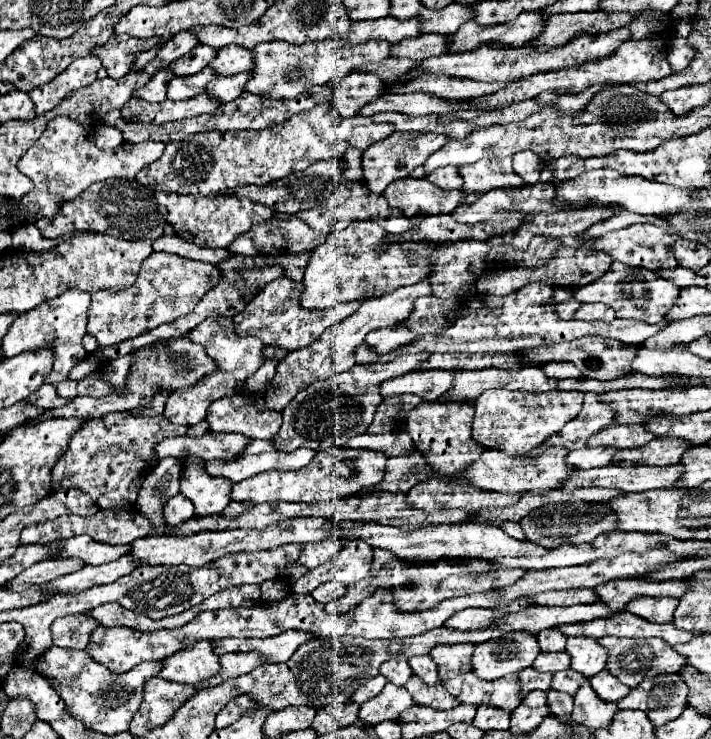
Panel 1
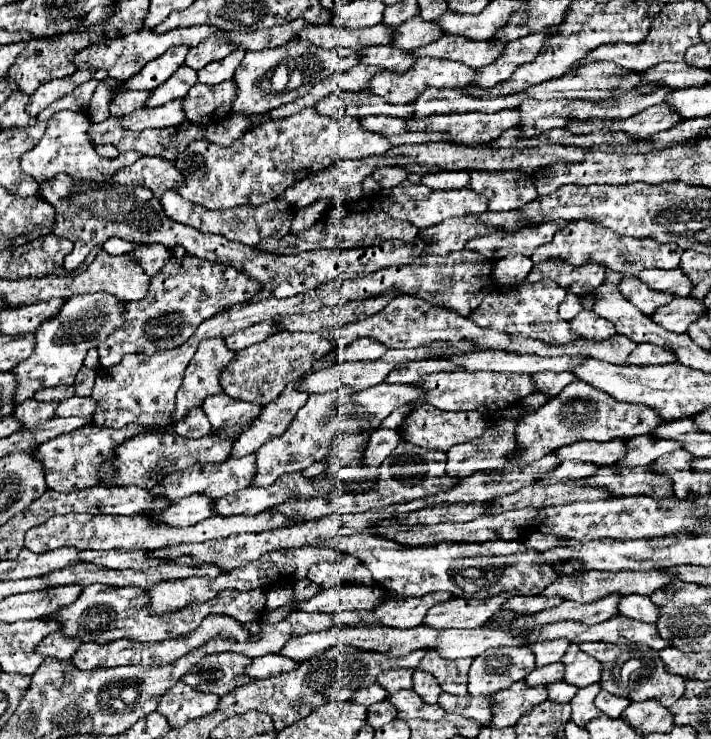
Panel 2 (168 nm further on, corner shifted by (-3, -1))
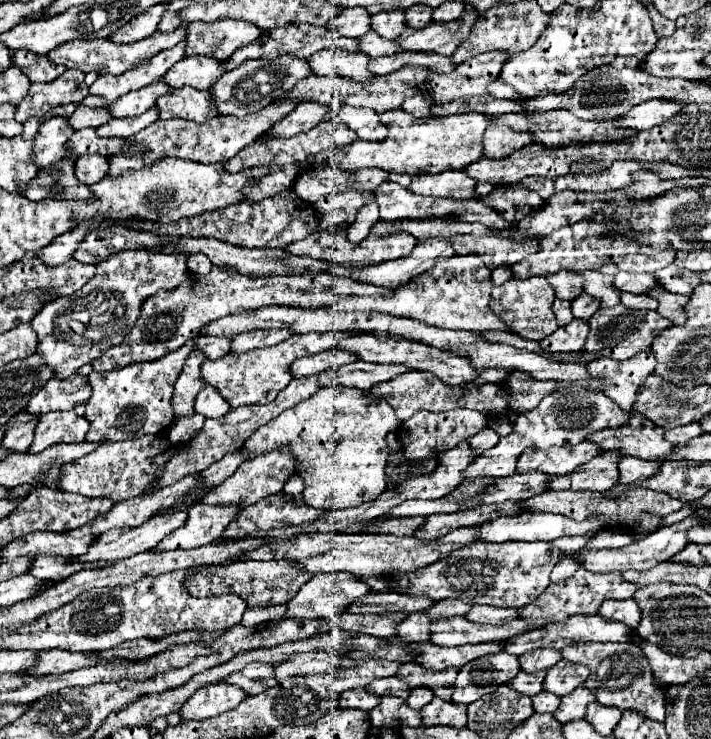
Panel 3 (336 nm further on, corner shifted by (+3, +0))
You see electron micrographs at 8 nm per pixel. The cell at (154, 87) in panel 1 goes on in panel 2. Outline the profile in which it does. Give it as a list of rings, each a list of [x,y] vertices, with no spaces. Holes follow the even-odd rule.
[[[124,91],[116,95],[116,99],[110,103],[110,115],[112,117],[126,117],[132,111],[146,105],[148,91]]]

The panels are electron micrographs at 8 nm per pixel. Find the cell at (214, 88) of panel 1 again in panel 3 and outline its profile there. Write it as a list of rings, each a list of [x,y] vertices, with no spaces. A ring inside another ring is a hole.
[[[182,86],[158,100],[156,108],[160,110],[160,118],[184,118],[196,124],[204,124],[206,120],[218,116],[216,104],[212,100],[210,90],[194,90],[190,86]]]

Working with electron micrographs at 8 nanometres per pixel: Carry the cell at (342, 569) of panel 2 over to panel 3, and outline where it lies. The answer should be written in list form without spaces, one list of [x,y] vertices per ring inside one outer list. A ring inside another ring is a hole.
[[[322,572],[314,574],[294,596],[294,600],[288,602],[288,612],[286,618],[334,618],[346,612],[346,608],[360,596],[368,592],[368,584],[360,582],[352,574],[334,574],[334,572]],[[352,584],[352,586],[350,586]]]

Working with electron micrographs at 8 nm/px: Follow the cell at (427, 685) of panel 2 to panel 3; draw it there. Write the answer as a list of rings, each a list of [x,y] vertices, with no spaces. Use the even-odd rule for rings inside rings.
[[[414,688],[412,692],[410,692],[410,696],[408,696],[408,704],[410,704],[410,708],[414,708],[414,710],[422,710],[430,700],[434,698],[434,694],[430,692],[430,688]]]

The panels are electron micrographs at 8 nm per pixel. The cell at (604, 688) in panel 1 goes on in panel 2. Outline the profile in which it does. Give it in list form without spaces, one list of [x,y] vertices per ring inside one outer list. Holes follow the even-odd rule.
[[[604,689],[600,691],[600,695],[596,697],[596,707],[606,715],[606,717],[612,717],[612,719],[616,719],[616,717],[620,717],[622,715],[622,711],[630,705],[630,701],[626,699],[626,697],[616,697],[616,695],[610,695],[610,693],[606,693]]]

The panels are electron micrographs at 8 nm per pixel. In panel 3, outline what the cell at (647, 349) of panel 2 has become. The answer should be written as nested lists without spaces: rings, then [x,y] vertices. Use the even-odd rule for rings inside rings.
[[[650,350],[638,352],[636,356],[628,360],[614,360],[614,358],[598,358],[588,362],[592,376],[604,376],[608,378],[608,384],[602,386],[590,386],[594,390],[602,390],[610,400],[614,400],[624,410],[632,410],[632,404],[636,400],[636,390],[640,388],[642,380],[654,372],[656,358]]]

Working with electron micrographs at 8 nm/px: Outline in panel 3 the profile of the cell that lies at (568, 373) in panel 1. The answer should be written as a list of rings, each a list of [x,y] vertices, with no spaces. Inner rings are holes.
[[[516,370],[508,376],[508,384],[512,386],[508,408],[512,408],[512,412],[516,412],[516,414],[536,408],[540,404],[540,400],[546,394],[554,392],[558,386],[556,380],[536,380],[530,374],[520,372],[520,370]]]

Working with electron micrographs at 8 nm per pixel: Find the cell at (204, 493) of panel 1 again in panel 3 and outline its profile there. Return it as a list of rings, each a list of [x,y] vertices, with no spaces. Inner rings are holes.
[[[174,510],[170,514],[154,514],[146,524],[138,528],[114,528],[96,538],[90,550],[78,558],[78,562],[114,562],[130,558],[134,554],[156,548],[168,534],[186,524],[188,510]]]

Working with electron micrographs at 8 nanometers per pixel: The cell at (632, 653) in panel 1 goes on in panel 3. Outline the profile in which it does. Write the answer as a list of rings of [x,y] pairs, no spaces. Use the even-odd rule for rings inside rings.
[[[584,642],[584,644],[570,644],[562,648],[562,658],[578,664],[586,664],[590,668],[590,676],[586,680],[586,688],[594,692],[596,700],[604,706],[616,706],[620,710],[636,710],[644,716],[664,722],[664,690],[656,686],[652,670],[648,666],[646,656],[636,644],[596,644],[596,642]]]

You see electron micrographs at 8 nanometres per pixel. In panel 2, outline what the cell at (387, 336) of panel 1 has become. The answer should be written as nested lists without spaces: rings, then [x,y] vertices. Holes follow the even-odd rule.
[[[368,337],[364,339],[356,339],[352,345],[348,345],[348,349],[344,353],[336,353],[332,357],[328,357],[328,361],[372,361],[372,359],[378,359],[386,353],[386,345],[382,343],[376,343]]]

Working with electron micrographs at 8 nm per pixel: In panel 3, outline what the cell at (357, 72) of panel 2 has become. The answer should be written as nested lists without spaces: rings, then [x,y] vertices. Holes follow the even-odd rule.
[[[282,100],[282,102],[270,104],[270,106],[254,112],[250,116],[242,116],[242,118],[238,118],[238,116],[216,116],[216,118],[210,118],[206,124],[194,124],[194,122],[182,120],[182,118],[156,120],[154,124],[150,124],[148,128],[138,132],[138,136],[130,138],[130,142],[146,144],[146,150],[148,150],[146,156],[118,156],[118,154],[112,156],[110,158],[110,176],[118,176],[124,170],[142,168],[142,166],[158,160],[160,156],[176,156],[176,158],[194,160],[194,162],[202,162],[202,164],[224,162],[228,158],[236,156],[250,142],[264,136],[278,120],[288,116],[298,104],[300,104],[300,100]]]

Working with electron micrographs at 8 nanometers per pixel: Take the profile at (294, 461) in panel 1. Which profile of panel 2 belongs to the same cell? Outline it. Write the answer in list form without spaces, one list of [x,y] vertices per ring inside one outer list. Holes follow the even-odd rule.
[[[246,455],[242,459],[228,459],[224,461],[222,465],[210,465],[210,463],[196,463],[184,471],[176,471],[172,475],[166,475],[164,481],[160,481],[160,485],[156,485],[156,489],[152,489],[150,493],[154,497],[164,497],[168,499],[172,505],[176,501],[180,501],[182,497],[188,497],[192,493],[200,493],[200,495],[206,495],[210,499],[220,499],[224,495],[230,495],[238,489],[244,489],[250,485],[252,477],[256,473],[256,459],[254,455]]]

